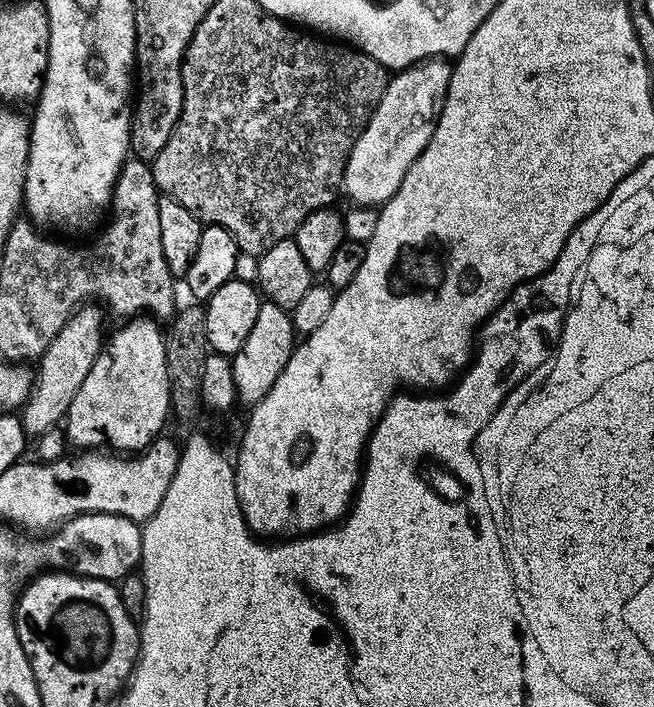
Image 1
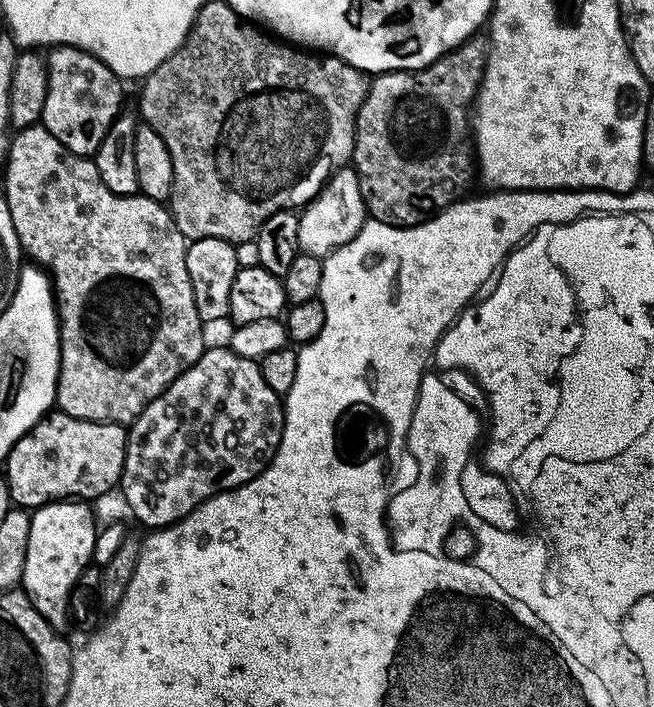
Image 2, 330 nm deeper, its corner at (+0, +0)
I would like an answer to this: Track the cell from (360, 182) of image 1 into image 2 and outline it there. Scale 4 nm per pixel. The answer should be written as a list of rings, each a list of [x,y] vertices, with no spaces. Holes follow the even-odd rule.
[[[345,166],[333,172],[315,200],[299,213],[299,217],[298,242],[301,252],[309,252],[311,256],[323,258],[335,248],[342,248],[346,242],[350,242],[350,238],[358,234],[366,219],[360,178],[355,168]]]

